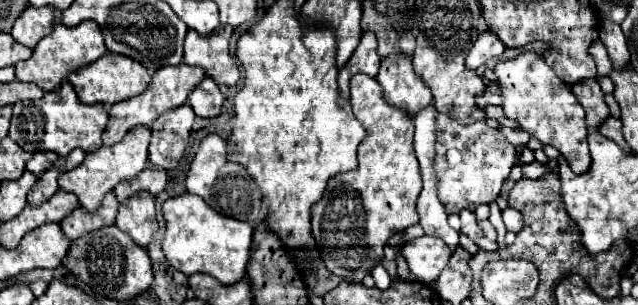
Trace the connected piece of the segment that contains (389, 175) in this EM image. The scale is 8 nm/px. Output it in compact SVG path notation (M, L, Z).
M353 75L351 107L353 115L367 129L357 149L359 169L331 179L323 199L313 207L311 225L327 269L341 279L363 281L383 259L389 237L419 223L415 205L421 193L421 175L413 149L413 119L385 103L377 79Z

